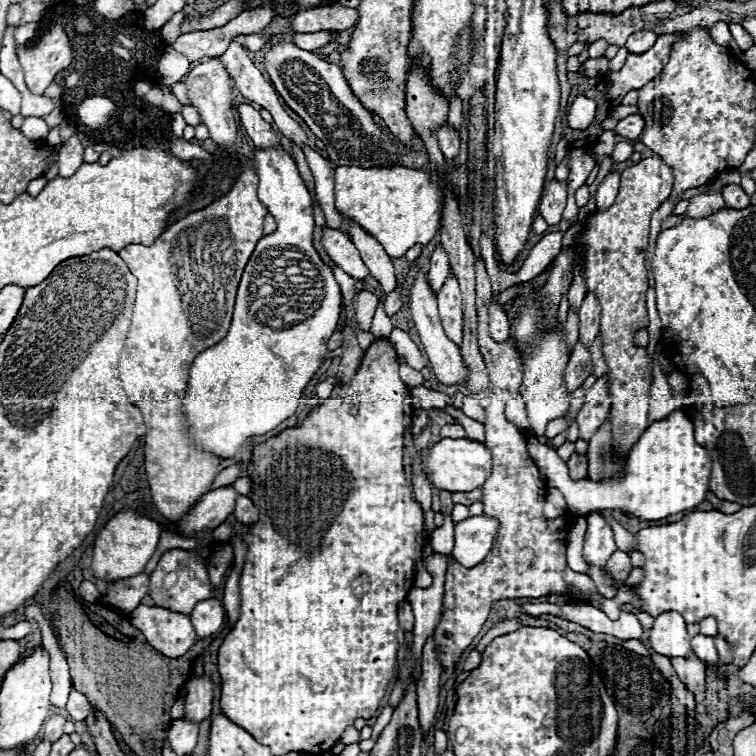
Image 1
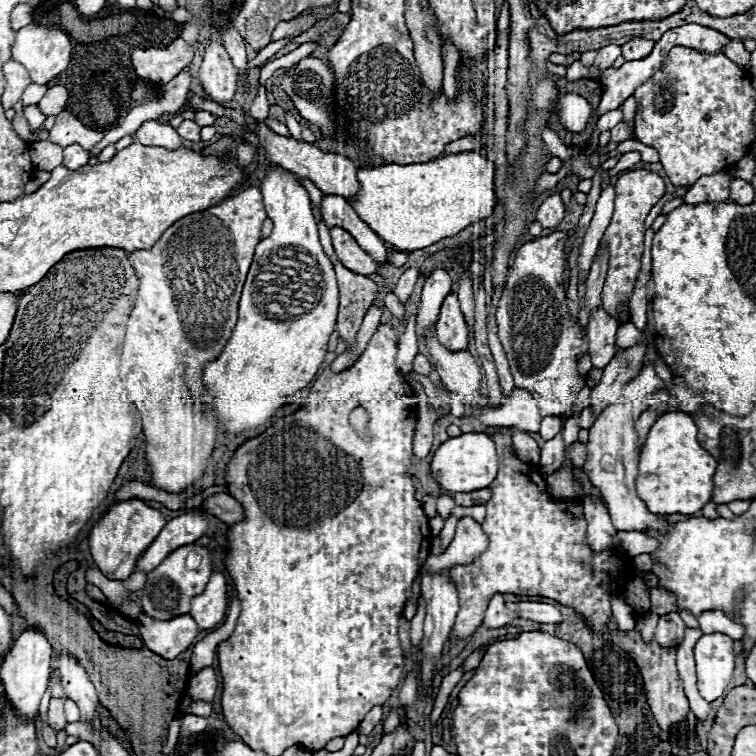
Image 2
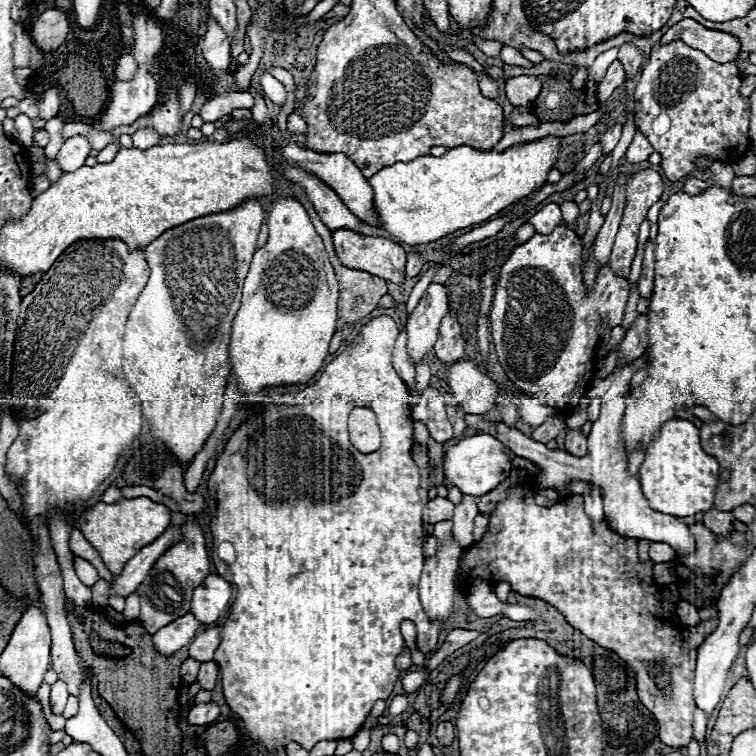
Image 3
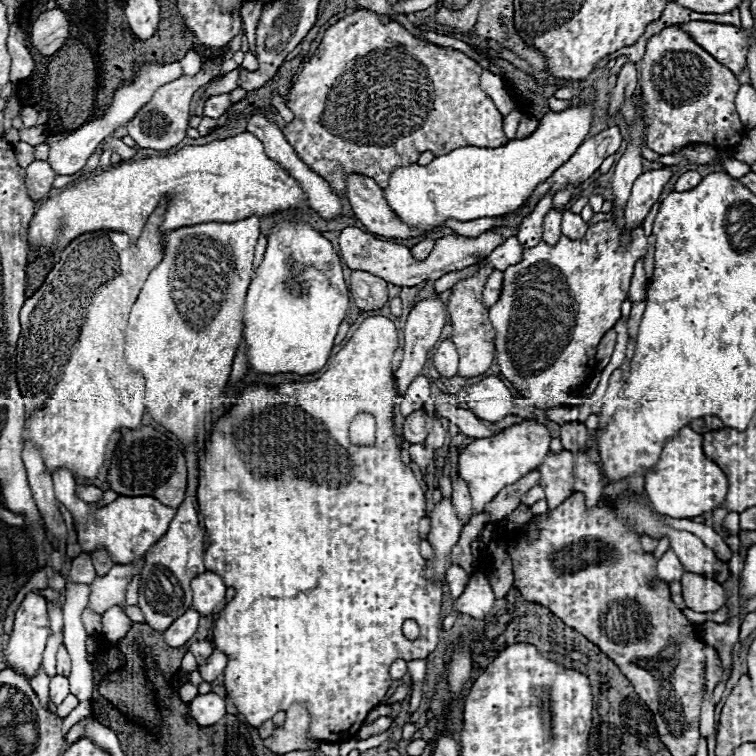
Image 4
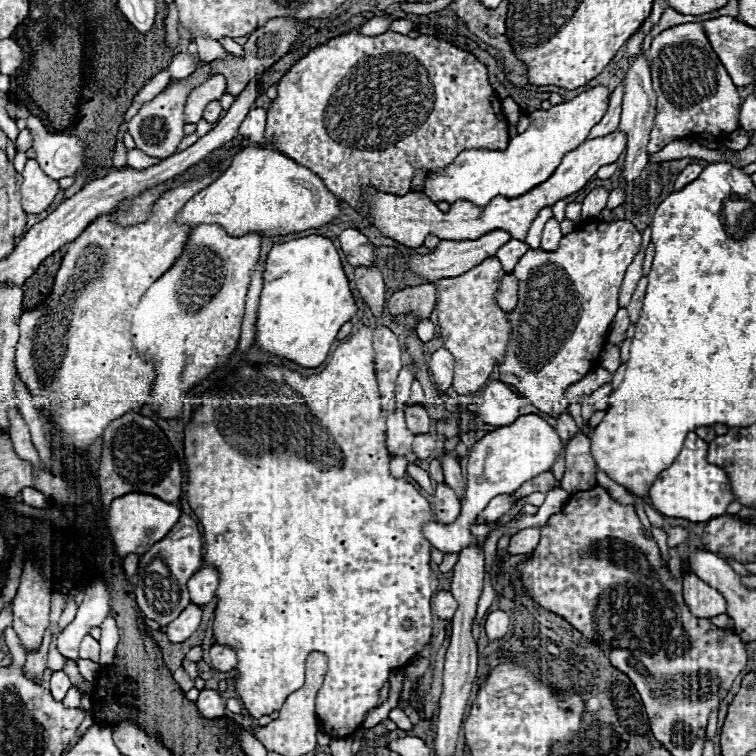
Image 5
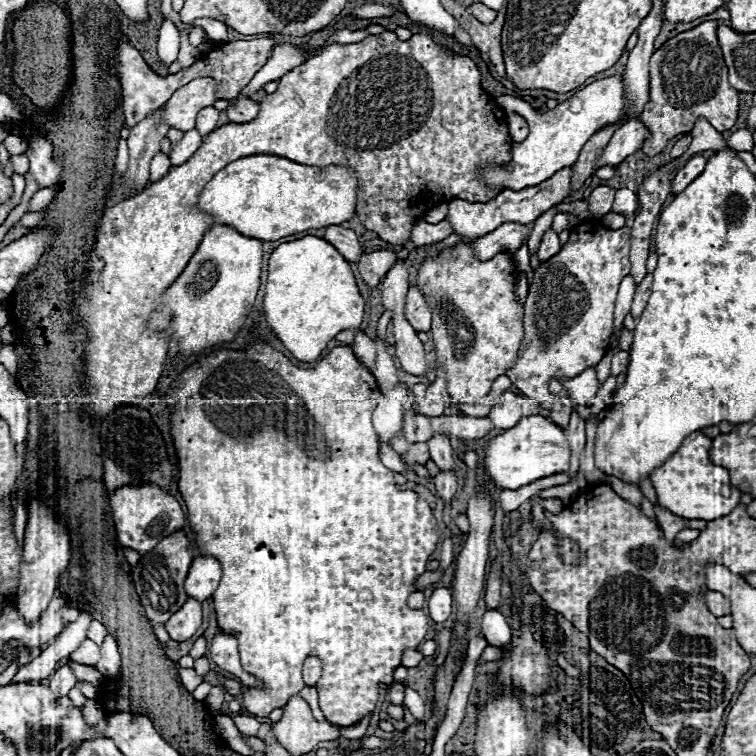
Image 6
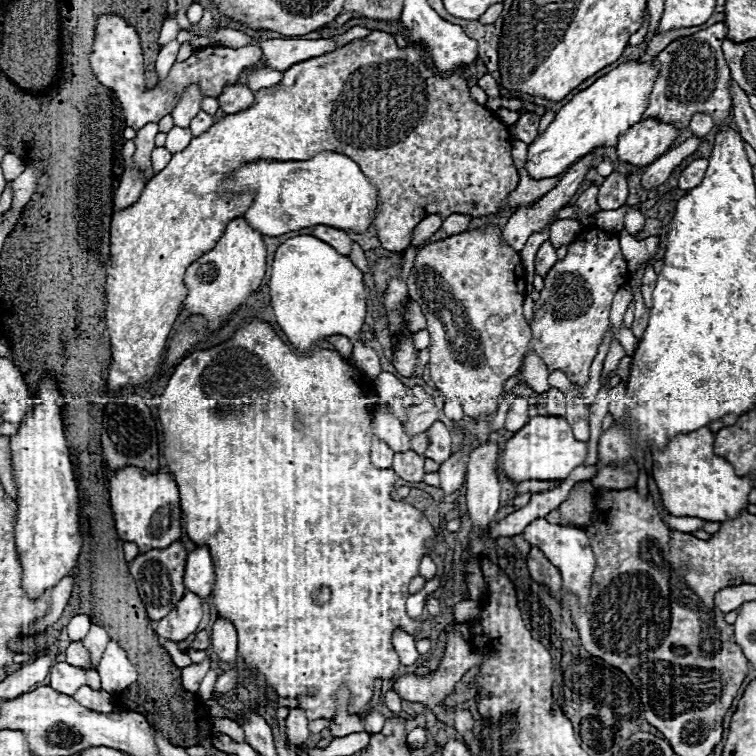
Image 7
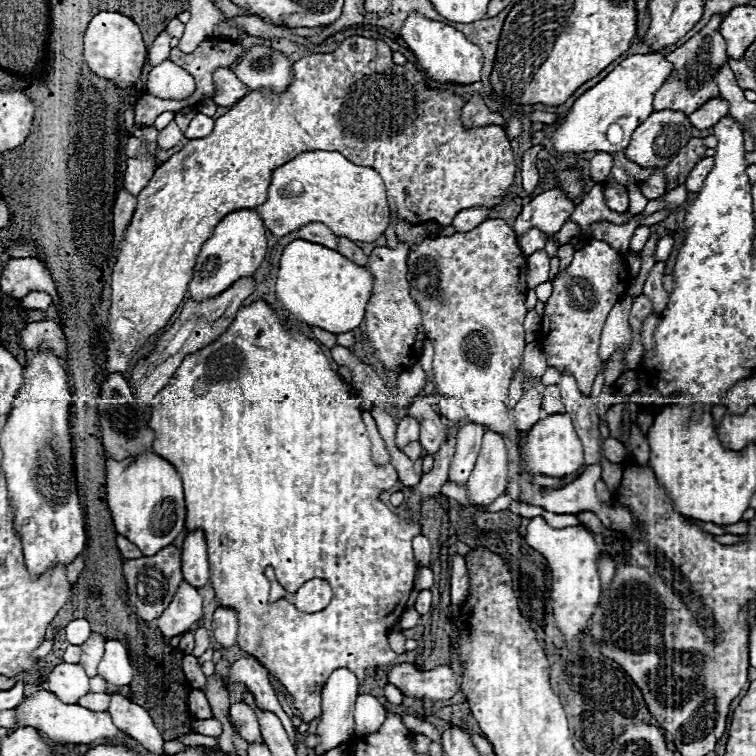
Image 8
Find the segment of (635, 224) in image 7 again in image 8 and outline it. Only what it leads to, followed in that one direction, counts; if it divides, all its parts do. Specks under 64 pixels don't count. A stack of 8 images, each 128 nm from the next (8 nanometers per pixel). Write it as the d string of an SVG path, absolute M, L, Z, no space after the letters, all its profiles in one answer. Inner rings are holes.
M638 226L638 228L634 230L632 240L630 240L630 248L632 248L632 250L642 250L644 244L648 242L648 238L650 238L650 228L648 228L648 226Z

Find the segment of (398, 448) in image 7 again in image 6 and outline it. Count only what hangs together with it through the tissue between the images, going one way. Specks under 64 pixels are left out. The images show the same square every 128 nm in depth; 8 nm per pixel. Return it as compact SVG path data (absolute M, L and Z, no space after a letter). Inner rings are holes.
M398 384L392 392L384 394L374 410L374 428L378 432L380 442L392 440L400 428L402 428L402 416L404 416L404 404L408 402L408 386Z

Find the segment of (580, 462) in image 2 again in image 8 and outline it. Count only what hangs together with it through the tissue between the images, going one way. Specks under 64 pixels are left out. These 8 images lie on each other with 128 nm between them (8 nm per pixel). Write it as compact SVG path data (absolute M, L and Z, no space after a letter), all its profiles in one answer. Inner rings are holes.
M546 386L546 390L542 392L542 408L548 414L564 414L564 406L560 402L558 386Z

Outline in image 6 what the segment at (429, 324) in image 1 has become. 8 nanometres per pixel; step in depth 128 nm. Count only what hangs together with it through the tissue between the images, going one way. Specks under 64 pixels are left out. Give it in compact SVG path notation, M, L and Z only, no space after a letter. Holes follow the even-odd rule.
M511 391L504 392L498 398L498 402L492 406L492 410L488 412L488 418L492 420L492 424L496 428L502 428L502 430L516 426L520 422L520 418L530 415L541 415L549 418L550 411L544 410L536 402L530 402L526 396L518 396Z

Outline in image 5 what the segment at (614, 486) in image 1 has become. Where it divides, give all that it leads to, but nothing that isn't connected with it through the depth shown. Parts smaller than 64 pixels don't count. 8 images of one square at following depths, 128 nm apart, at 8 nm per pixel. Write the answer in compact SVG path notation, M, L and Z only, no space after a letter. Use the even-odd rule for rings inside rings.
M690 432L684 440L684 448L676 456L670 468L662 470L650 488L652 506L670 518L686 518L690 522L704 522L726 514L726 506L734 500L730 492L730 480L726 472L714 464L706 462L708 444Z

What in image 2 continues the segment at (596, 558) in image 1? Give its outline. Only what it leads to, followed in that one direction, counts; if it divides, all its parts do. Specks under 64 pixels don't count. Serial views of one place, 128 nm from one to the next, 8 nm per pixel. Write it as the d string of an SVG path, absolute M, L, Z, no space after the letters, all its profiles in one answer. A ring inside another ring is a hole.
M586 496L582 500L584 504L584 516L588 520L588 546L592 552L604 552L612 546L612 538L616 534L616 528L610 522L608 508L596 498L596 496Z

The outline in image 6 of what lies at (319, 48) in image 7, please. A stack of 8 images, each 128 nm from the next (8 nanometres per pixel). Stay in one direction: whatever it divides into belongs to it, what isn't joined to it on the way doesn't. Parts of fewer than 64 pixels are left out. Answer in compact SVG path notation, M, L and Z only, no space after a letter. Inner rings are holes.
M340 30L338 34L334 34L328 42L328 44L354 44L354 42L360 42L368 36L368 30L356 30L356 32L350 32L350 30ZM278 44L272 50L272 56L268 58L268 62L256 72L256 76L250 80L250 84L240 92L240 96L248 96L252 98L260 88L264 88L264 84L268 80L278 80L280 76L284 76L286 72L290 72L294 66L302 64L308 56L316 54L318 50L312 52L302 52L298 46L294 44Z

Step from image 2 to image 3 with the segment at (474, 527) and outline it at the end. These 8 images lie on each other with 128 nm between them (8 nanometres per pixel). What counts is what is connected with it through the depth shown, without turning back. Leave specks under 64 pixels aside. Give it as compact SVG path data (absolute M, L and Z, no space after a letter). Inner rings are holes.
M464 496L460 504L456 504L456 510L454 510L454 518L452 518L452 534L454 534L454 540L462 546L462 548L468 548L472 542L474 542L474 536L472 536L472 530L474 530L474 518L478 514L478 508L476 508L476 502L472 496Z

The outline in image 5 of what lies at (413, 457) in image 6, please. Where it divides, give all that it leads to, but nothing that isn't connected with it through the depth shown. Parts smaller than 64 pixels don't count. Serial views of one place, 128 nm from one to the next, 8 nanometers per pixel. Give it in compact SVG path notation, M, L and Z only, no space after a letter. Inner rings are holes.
M418 434L412 442L412 452L418 460L426 460L436 450L436 434Z

